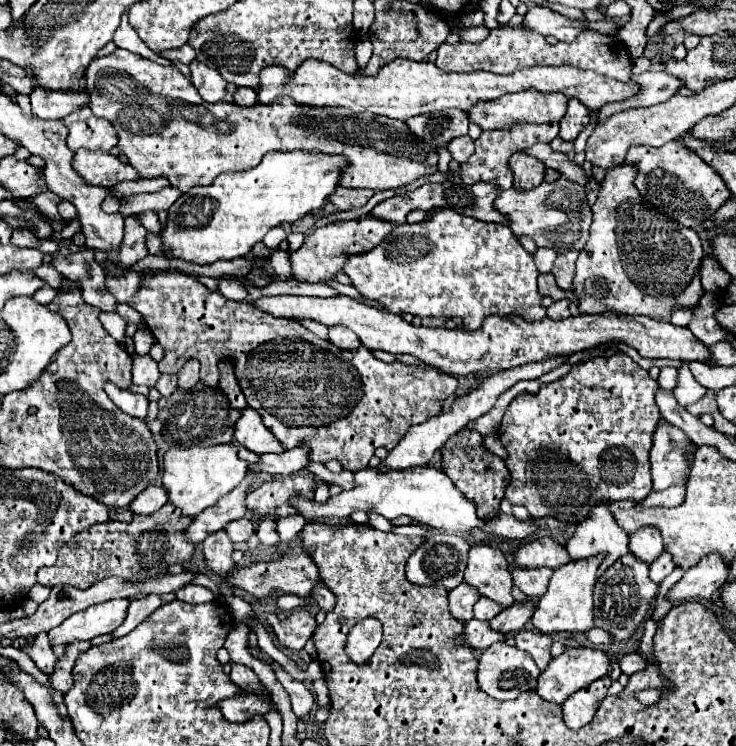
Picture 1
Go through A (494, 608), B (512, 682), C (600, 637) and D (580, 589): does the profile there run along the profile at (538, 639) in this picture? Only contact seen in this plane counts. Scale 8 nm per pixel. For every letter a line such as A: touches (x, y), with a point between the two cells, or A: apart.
A: apart
B: touches (530, 656)
C: apart
D: touches (541, 631)

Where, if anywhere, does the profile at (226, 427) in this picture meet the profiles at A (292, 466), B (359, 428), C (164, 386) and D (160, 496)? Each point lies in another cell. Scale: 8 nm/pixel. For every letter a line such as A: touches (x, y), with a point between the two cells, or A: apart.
A: apart
B: touches (208, 385)
C: touches (171, 393)
D: apart

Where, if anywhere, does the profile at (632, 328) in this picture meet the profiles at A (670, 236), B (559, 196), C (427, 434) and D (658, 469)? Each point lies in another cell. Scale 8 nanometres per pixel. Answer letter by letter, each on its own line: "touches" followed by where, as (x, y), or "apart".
A: touches (627, 314)
B: apart
C: touches (527, 363)
D: apart

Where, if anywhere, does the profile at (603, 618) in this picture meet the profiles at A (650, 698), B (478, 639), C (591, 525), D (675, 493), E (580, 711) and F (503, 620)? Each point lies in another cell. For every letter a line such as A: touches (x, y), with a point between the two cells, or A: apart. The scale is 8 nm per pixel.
A: apart
B: apart
C: touches (613, 563)
D: apart
E: apart
F: apart

